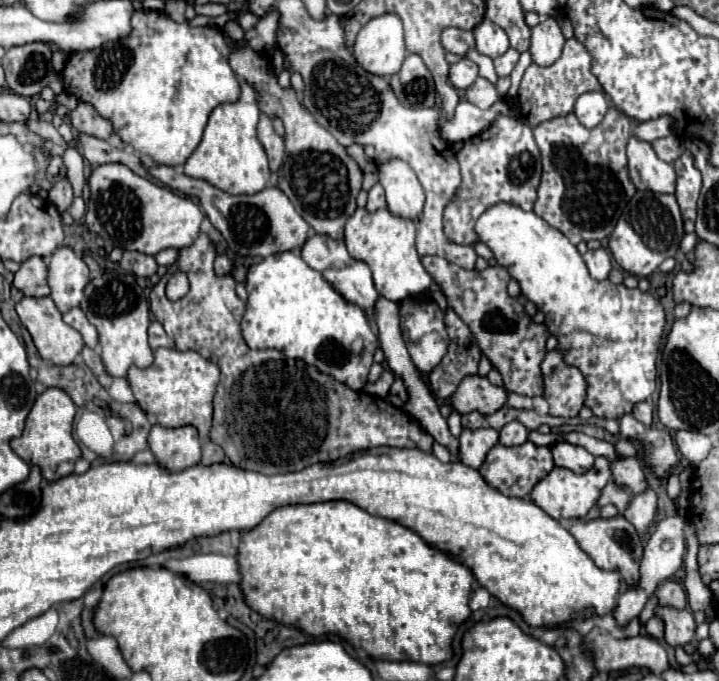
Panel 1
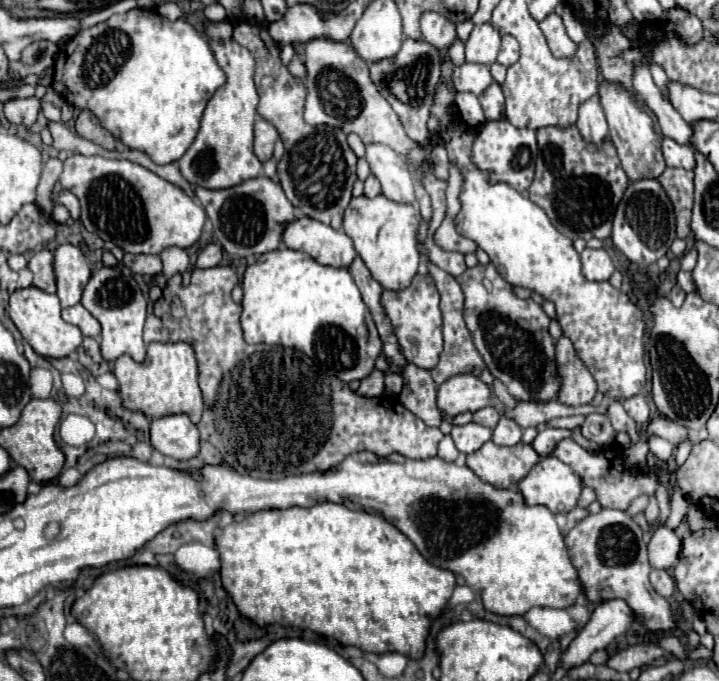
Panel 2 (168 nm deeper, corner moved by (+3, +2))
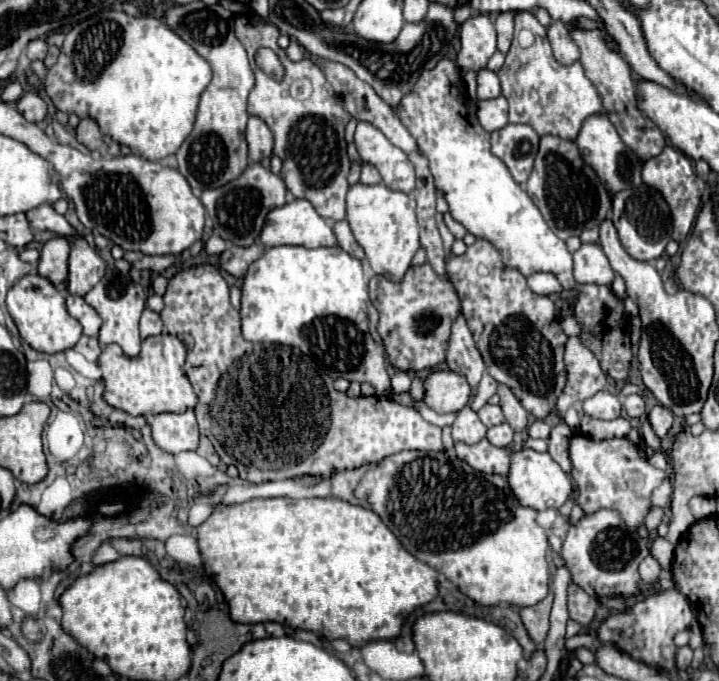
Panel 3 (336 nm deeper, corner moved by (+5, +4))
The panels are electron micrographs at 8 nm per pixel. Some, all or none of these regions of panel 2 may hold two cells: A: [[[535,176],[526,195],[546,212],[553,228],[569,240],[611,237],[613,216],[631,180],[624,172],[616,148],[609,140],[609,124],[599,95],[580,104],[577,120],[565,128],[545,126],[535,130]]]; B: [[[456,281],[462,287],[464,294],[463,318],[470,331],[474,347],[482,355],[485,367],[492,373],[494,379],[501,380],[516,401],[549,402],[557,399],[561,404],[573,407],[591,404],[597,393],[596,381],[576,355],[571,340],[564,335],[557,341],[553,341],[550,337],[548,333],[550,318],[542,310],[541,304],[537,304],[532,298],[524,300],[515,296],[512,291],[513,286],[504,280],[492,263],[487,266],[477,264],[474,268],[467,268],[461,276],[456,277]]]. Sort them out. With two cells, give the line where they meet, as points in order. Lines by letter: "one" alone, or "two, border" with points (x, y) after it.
A: two, border (575, 122), (579, 133), (588, 141), (599, 142), (603, 139), (608, 139)
B: two, border (555, 341), (554, 360), (558, 379), (557, 398)

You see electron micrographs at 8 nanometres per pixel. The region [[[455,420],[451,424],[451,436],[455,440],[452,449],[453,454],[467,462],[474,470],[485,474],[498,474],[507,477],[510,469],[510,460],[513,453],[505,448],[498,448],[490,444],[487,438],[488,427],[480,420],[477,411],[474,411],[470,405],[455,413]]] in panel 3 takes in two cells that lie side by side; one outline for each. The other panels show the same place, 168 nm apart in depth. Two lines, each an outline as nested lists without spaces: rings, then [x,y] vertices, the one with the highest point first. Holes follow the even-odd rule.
[[[470,405],[455,413],[455,420],[451,424],[451,436],[455,442],[476,444],[487,436],[488,427],[480,420],[477,411]]]
[[[483,438],[476,444],[455,442],[452,452],[478,472],[498,474],[503,477],[507,477],[510,460],[513,457],[512,452],[493,446],[487,438]]]

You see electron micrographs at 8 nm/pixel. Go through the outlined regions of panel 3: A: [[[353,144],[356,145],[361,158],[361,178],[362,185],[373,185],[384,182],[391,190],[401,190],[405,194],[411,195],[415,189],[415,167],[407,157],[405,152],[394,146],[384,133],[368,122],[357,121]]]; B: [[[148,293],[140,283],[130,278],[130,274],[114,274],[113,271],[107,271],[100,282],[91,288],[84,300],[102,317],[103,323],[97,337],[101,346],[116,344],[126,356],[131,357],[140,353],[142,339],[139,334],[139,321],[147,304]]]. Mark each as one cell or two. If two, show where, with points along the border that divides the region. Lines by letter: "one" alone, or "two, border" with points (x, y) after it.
A: two, border (361, 162), (368, 161), (377, 170), (383, 181)
B: one

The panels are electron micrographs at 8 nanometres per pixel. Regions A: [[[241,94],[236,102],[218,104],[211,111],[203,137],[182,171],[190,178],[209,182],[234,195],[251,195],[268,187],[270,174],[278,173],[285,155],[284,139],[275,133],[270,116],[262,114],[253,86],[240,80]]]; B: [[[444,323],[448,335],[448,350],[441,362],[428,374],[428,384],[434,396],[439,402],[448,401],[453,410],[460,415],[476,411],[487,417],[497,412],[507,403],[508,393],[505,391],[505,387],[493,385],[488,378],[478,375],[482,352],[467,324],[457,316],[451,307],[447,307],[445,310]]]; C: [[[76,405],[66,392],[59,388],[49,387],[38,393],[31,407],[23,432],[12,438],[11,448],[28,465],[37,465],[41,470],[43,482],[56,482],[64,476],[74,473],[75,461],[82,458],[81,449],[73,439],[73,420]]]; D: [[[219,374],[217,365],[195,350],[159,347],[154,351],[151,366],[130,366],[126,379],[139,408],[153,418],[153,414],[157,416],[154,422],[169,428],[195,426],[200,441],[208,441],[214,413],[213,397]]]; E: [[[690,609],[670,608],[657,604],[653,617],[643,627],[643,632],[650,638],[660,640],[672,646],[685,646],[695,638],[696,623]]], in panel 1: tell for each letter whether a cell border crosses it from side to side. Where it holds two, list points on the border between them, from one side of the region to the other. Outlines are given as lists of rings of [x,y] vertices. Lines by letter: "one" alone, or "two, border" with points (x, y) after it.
A: two, border (261, 112), (258, 115), (256, 137), (263, 148), (268, 168), (272, 172)
B: two, border (477, 375), (467, 375), (456, 386), (448, 400)
C: one
D: one
E: two, border (653, 617), (657, 617), (662, 622), (663, 641)

